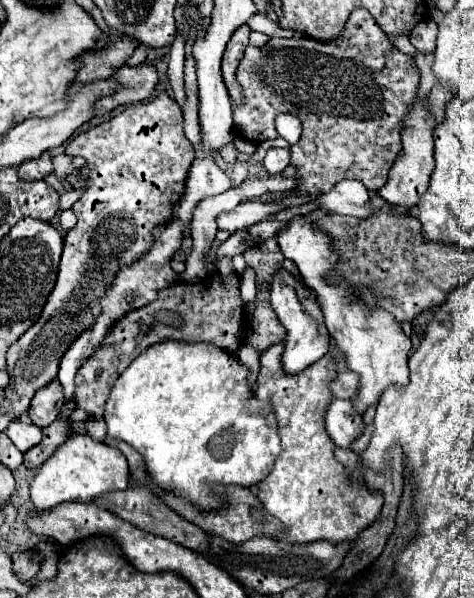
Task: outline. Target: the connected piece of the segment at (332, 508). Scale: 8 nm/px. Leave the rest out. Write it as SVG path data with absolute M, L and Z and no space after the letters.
M281 344L271 346L261 356L255 398L269 402L275 412L281 452L269 480L259 484L261 510L251 508L251 516L255 522L263 522L267 512L281 520L285 530L271 536L273 540L291 544L309 544L317 540L327 540L331 544L355 542L357 536L369 528L369 524L373 524L381 512L381 494L373 494L367 488L357 488L357 484L347 480L345 468L341 468L333 456L335 444L329 440L323 422L325 408L331 400L325 380L329 380L333 372L335 364L329 354L313 364L313 368L307 368L297 376L285 376L285 372L281 372Z

